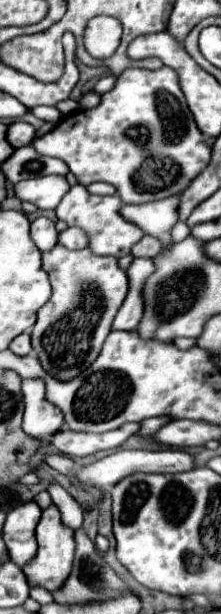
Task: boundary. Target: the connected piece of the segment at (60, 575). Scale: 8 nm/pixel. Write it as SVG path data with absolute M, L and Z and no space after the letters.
M49 506L43 512L43 516L35 528L35 538L37 538L37 554L35 554L35 558L31 558L31 562L27 562L27 566L23 566L23 574L27 576L29 586L39 586L39 588L45 588L47 592L55 592L55 588L61 588L65 584L67 576L71 574L71 564L73 564L73 556L75 556L73 530L63 526L59 510L55 506Z

